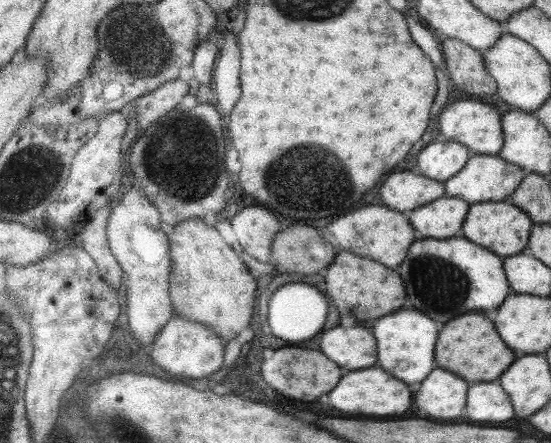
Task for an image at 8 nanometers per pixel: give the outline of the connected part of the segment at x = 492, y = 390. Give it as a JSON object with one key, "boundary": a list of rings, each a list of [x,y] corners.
{"boundary":[[[477,382],[467,390],[464,413],[473,422],[505,422],[513,418],[511,402],[499,384]]]}

